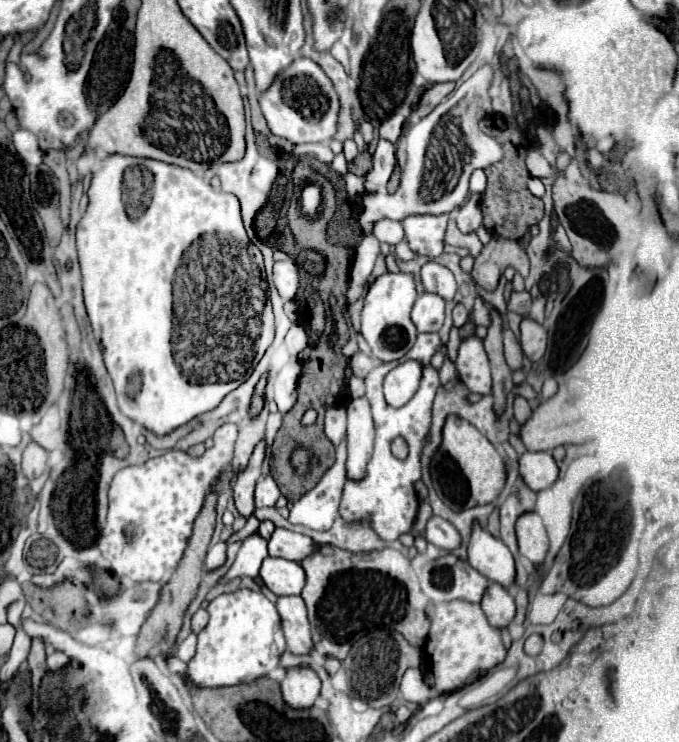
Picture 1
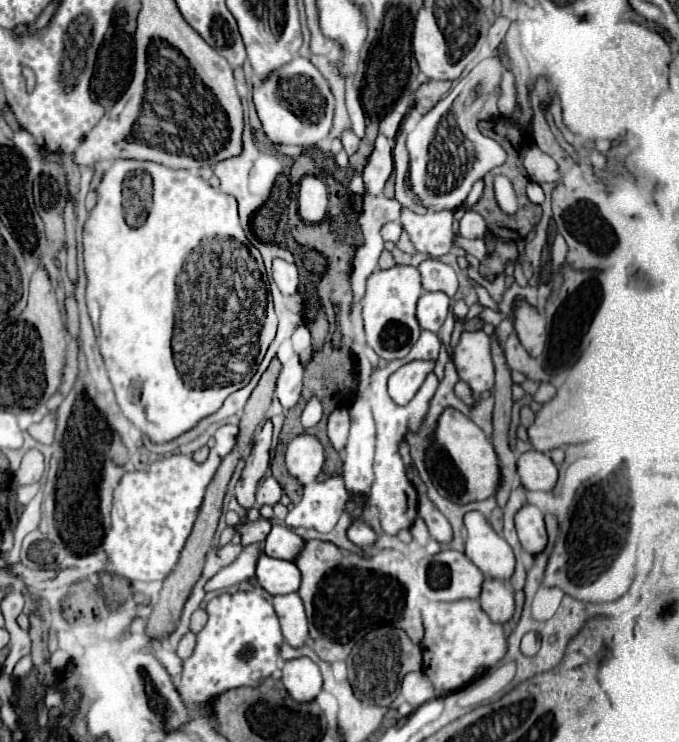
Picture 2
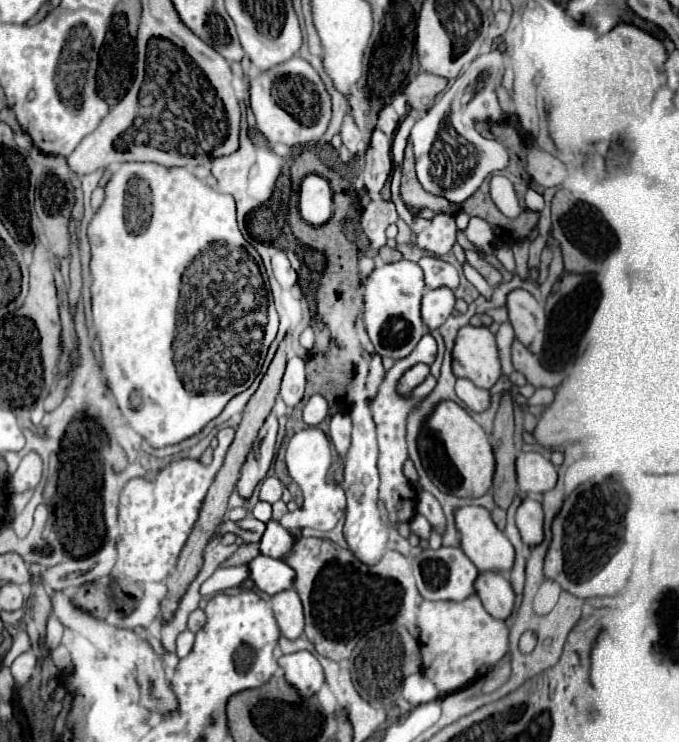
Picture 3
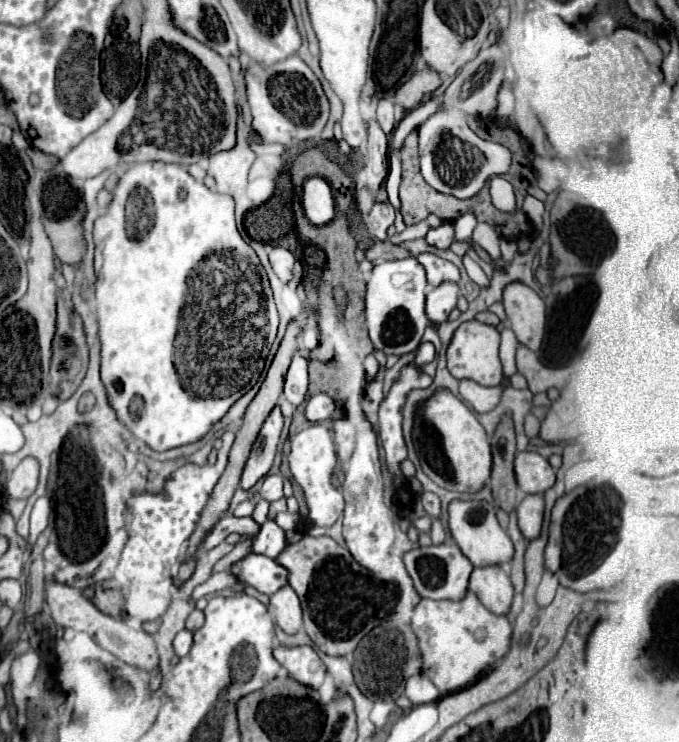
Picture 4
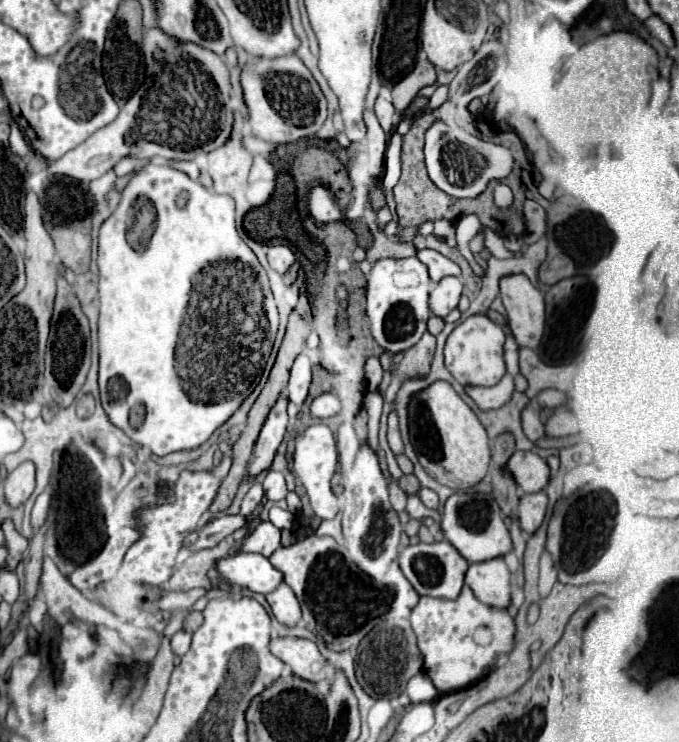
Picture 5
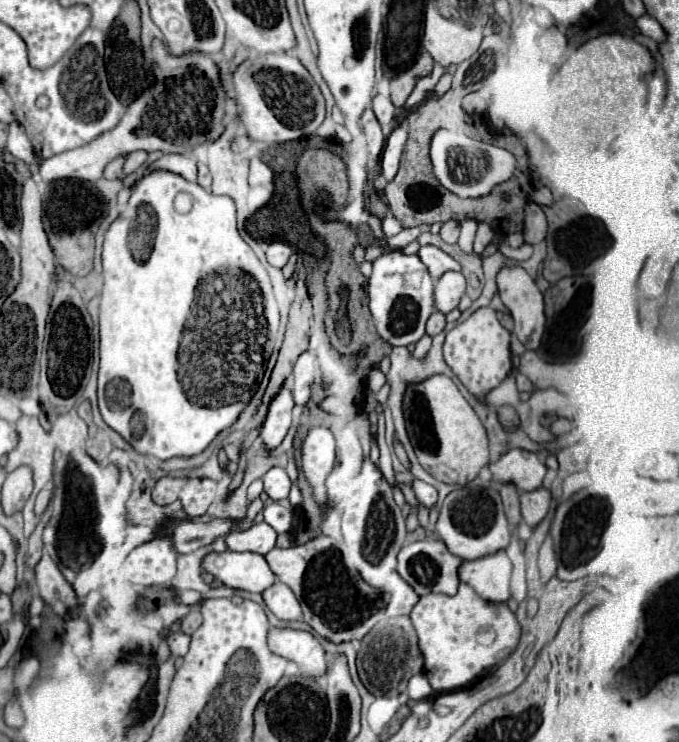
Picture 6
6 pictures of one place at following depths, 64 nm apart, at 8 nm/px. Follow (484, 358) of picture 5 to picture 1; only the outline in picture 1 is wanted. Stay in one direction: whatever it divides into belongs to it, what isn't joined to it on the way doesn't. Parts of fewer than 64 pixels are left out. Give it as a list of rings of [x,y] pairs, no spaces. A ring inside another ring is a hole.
[[[472,336],[460,344],[460,358],[456,358],[456,370],[460,382],[474,394],[486,396],[492,390],[490,364],[484,354],[482,340]]]

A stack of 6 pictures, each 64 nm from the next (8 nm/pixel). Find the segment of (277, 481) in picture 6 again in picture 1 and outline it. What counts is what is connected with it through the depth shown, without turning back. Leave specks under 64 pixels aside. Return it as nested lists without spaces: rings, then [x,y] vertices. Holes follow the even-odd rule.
[[[270,474],[262,476],[256,484],[256,508],[274,506],[278,498],[280,498],[280,490],[278,490],[274,478]]]

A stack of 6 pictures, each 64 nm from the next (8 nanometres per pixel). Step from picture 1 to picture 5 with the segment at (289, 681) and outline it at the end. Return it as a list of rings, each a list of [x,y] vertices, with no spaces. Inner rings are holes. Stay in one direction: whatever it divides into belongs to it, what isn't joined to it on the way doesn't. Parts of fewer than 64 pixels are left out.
[[[272,638],[270,650],[284,664],[288,664],[298,678],[314,684],[324,680],[326,660],[314,642],[302,638]]]

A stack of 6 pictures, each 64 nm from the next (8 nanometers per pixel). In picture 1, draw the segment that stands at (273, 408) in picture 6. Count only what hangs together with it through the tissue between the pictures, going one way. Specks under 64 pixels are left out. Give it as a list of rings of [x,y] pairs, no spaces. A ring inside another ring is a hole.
[[[260,442],[248,462],[248,466],[238,474],[238,480],[234,484],[234,504],[240,516],[248,518],[254,512],[254,486],[256,480],[260,476],[260,468],[262,468],[262,460],[264,460],[264,442]]]

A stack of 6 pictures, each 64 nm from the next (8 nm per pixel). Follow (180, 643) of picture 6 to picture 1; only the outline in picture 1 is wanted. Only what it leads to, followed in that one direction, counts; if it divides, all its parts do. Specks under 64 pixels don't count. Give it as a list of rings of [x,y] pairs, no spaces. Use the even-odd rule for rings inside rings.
[[[190,634],[190,636],[178,646],[176,656],[178,656],[180,660],[184,660],[184,662],[190,662],[190,660],[194,658],[194,654],[196,654],[196,634]]]

